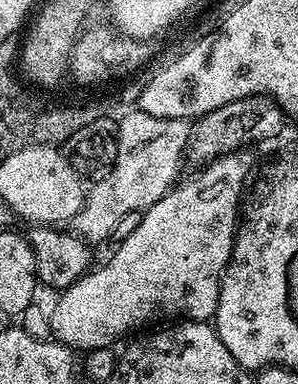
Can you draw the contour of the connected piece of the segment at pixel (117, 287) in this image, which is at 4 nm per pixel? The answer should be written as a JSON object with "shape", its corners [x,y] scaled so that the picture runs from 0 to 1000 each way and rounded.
{"shape":[[[826,388],[785,391],[775,401],[718,411],[711,422],[658,440],[668,445],[631,474],[604,471],[564,495],[550,516],[527,521],[527,531],[477,549],[473,583],[460,583],[460,594],[446,594],[446,604],[396,633],[399,643],[376,656],[372,674],[336,703],[295,703],[188,773],[198,779],[171,807],[181,888],[208,891],[255,917],[302,917],[383,904],[396,880],[423,883],[493,854],[477,849],[534,839],[544,828],[658,839],[718,831],[735,789],[735,740],[748,732],[748,706],[775,672],[789,602],[809,568],[809,529],[846,461],[842,411],[829,398]]]}

